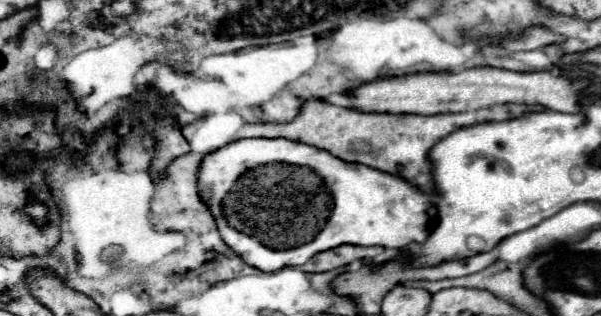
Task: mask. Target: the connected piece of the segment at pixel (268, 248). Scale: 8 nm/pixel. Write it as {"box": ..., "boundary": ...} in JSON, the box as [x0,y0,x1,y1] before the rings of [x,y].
{"box":[199,139,435,271],"boundary":[[[239,139],[233,141],[209,155],[205,155],[199,163],[199,197],[203,199],[203,203],[207,203],[207,209],[211,211],[217,229],[223,237],[223,241],[227,243],[227,247],[231,247],[231,251],[235,251],[235,255],[239,255],[247,265],[259,269],[259,271],[279,271],[283,267],[297,267],[307,263],[313,255],[351,243],[351,245],[381,245],[381,247],[389,247],[389,249],[407,249],[411,243],[419,243],[425,241],[429,235],[429,225],[435,217],[435,207],[433,207],[433,197],[421,193],[419,189],[415,189],[411,183],[407,183],[405,179],[397,177],[397,175],[389,175],[383,171],[375,171],[373,167],[367,165],[359,165],[359,163],[343,163],[343,159],[335,159],[329,151],[319,151],[317,147],[305,145],[305,143],[295,143],[289,139]]]}

